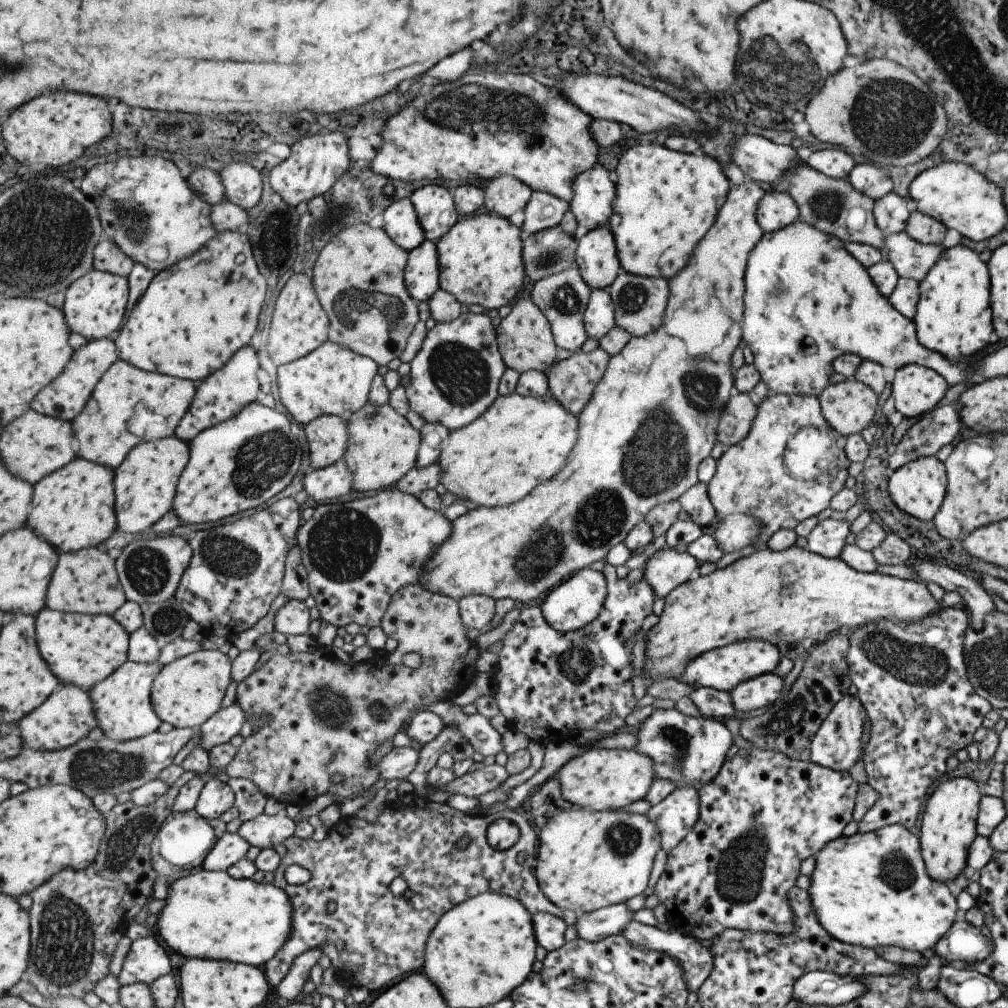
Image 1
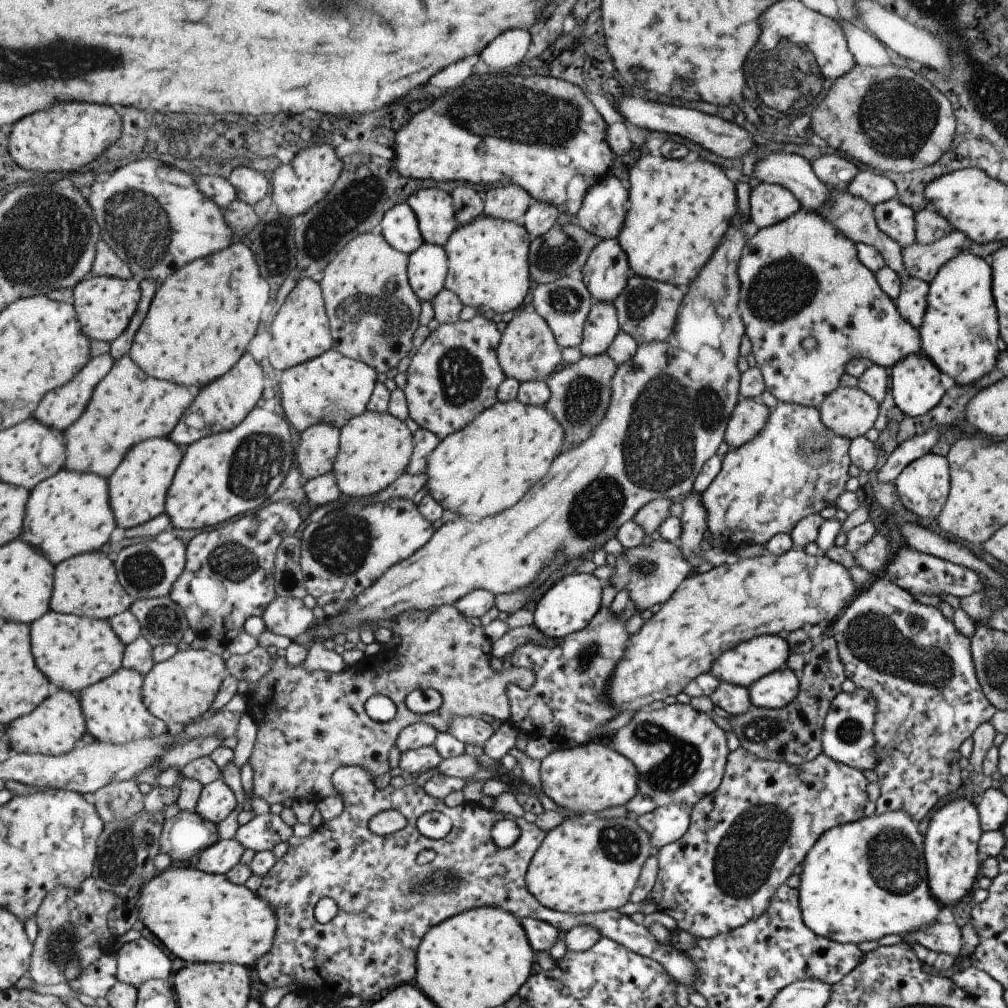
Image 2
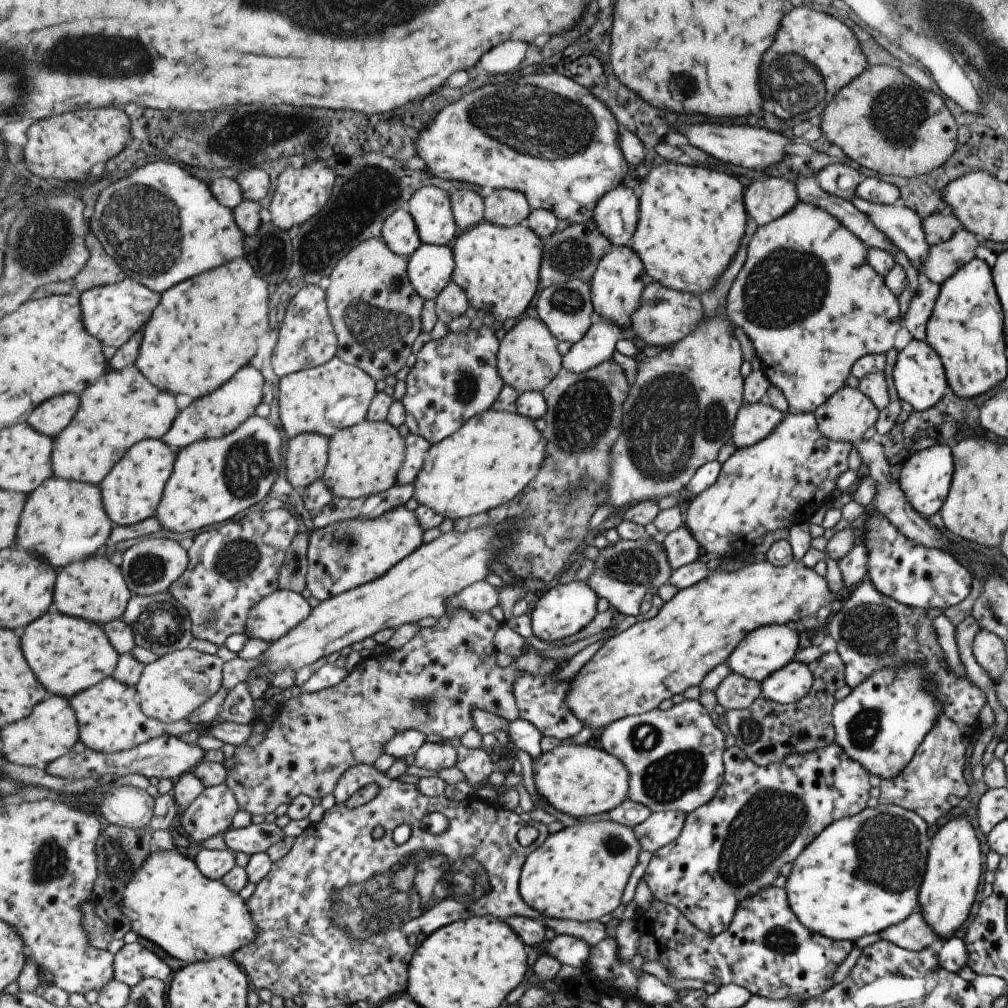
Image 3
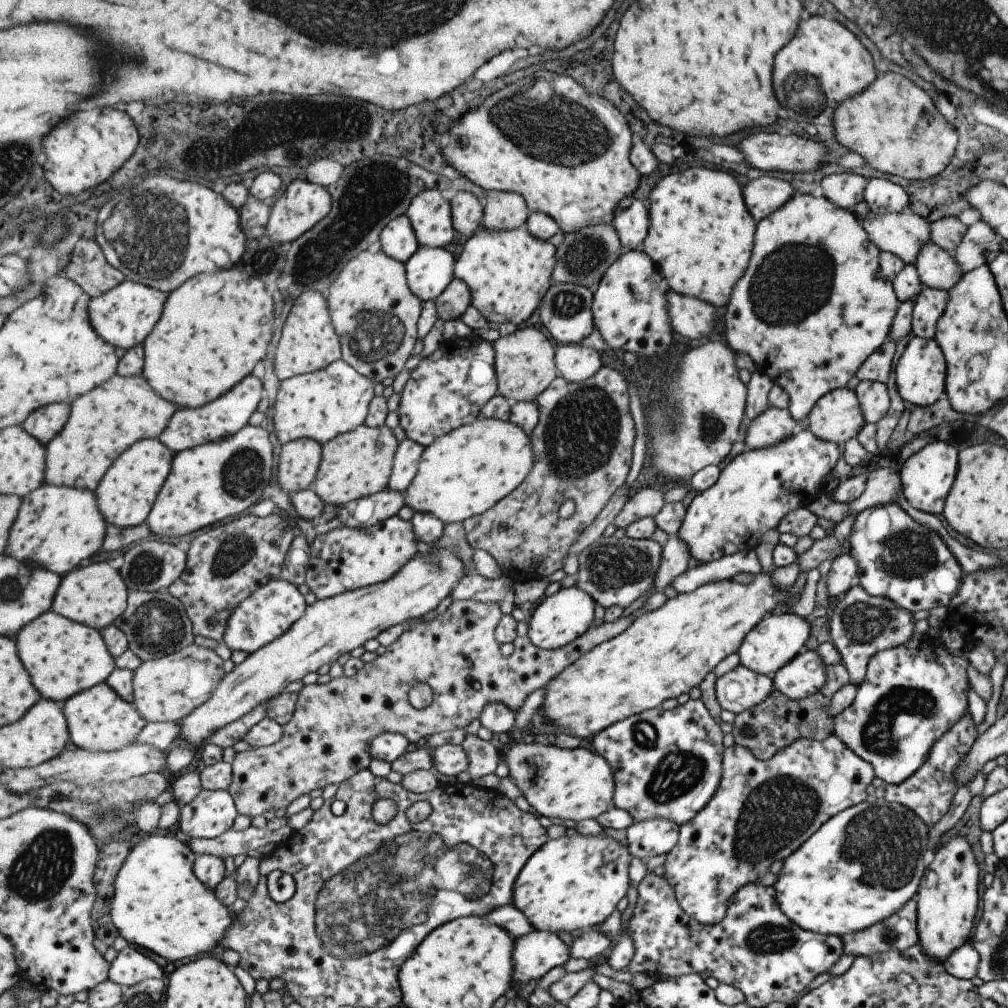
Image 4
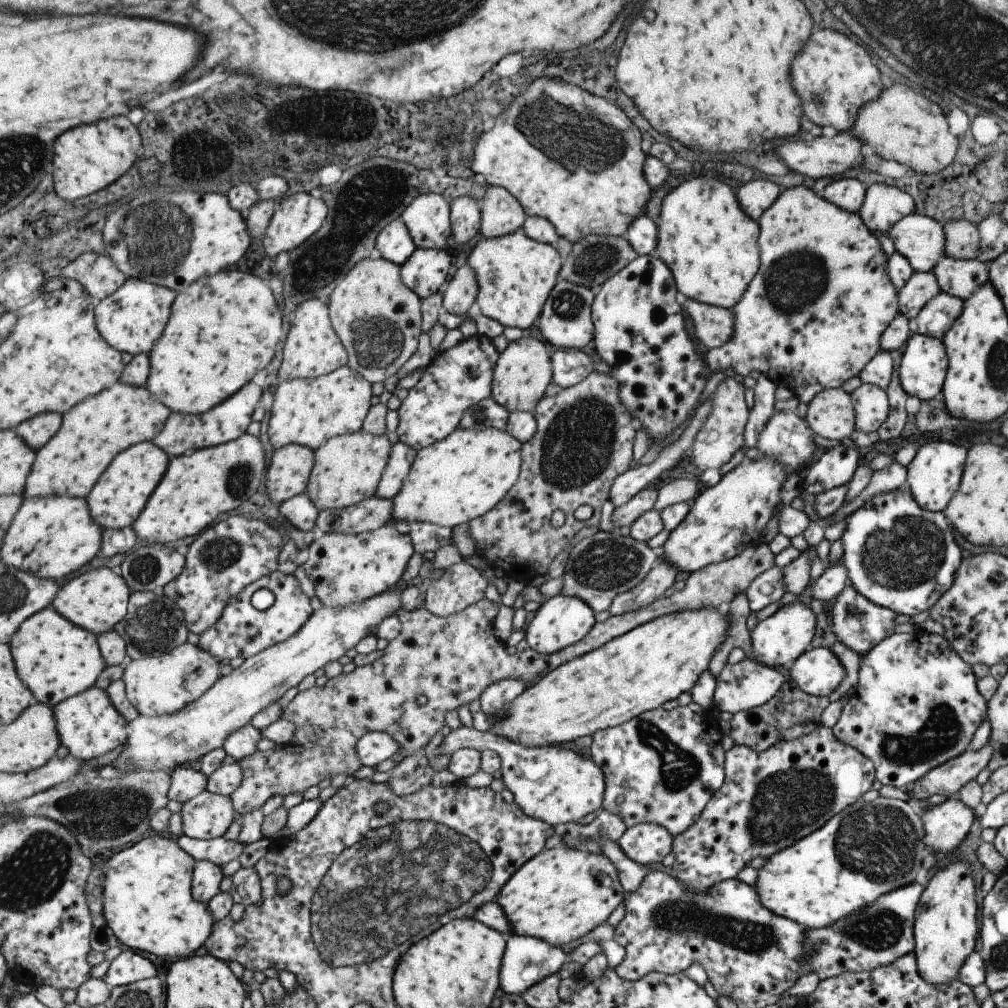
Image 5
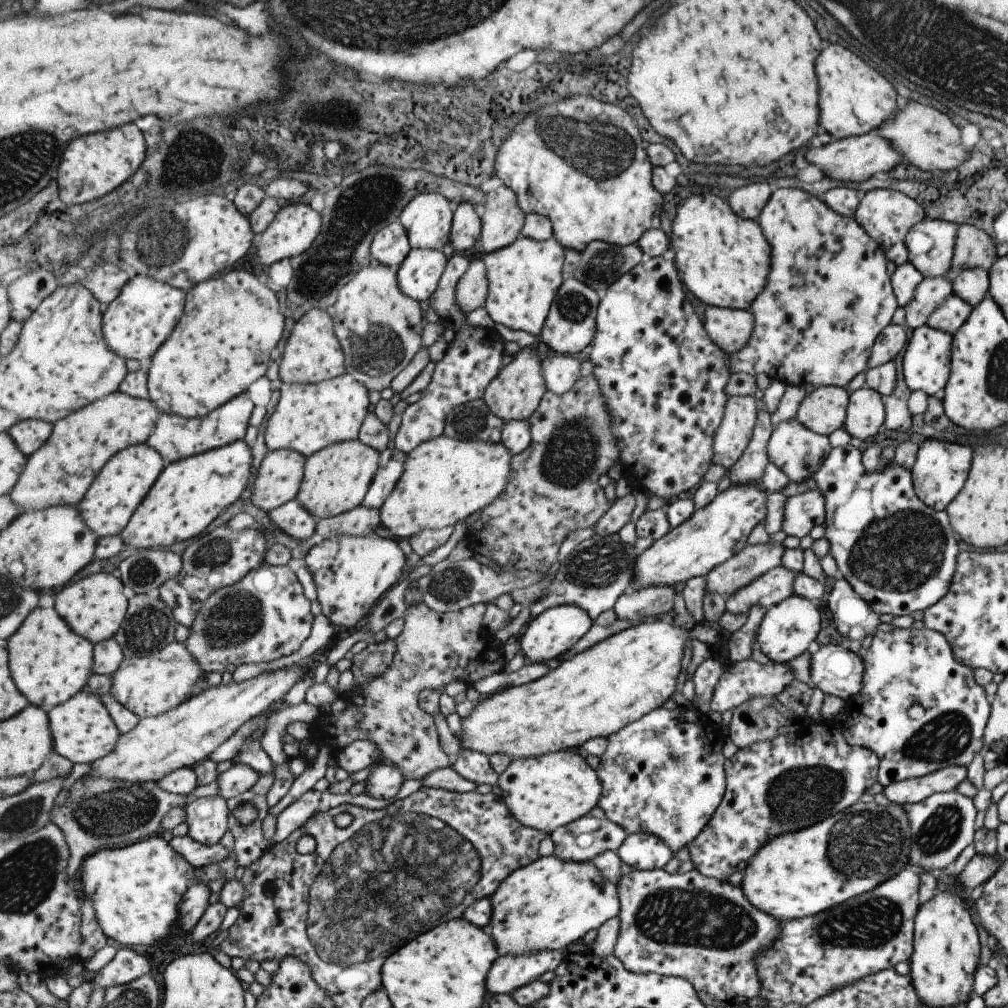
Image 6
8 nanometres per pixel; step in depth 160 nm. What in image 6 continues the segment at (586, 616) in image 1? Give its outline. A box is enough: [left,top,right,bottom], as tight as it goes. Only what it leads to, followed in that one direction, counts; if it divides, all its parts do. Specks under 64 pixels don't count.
[521,604,593,664]

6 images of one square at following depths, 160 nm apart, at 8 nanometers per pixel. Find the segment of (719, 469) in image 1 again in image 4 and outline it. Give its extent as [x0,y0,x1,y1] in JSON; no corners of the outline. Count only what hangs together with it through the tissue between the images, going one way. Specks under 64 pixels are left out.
[676,429,840,563]

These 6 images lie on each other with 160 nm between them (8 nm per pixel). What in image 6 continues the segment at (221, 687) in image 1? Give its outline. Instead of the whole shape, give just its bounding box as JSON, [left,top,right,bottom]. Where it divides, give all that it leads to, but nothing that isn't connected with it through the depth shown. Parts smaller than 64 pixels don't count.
[113,642,205,719]

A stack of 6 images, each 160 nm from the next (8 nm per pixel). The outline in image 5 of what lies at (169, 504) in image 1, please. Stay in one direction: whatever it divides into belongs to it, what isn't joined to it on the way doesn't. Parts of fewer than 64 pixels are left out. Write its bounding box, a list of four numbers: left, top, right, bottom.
[86,441,171,530]

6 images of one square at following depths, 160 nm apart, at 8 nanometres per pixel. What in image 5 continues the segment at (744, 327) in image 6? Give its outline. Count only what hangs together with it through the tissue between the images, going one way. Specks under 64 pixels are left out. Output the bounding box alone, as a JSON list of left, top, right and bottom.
[683,298,734,349]

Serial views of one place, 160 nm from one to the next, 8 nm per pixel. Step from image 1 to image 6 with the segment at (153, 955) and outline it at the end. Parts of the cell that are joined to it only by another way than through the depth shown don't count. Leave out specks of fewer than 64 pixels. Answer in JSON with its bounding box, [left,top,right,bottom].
[93,950,151,989]

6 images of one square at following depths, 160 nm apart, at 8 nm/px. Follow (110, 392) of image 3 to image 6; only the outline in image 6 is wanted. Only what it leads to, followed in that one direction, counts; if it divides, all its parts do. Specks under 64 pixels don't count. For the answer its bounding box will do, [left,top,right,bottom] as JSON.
[11,391,161,514]

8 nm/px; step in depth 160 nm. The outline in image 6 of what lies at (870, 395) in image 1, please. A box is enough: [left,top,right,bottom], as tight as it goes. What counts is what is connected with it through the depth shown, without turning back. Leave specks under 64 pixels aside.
[794,388,847,437]

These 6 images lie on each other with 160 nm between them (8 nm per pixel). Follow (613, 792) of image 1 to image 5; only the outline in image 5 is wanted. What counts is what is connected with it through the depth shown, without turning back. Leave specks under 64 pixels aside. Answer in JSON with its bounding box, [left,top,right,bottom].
[434,724,607,826]

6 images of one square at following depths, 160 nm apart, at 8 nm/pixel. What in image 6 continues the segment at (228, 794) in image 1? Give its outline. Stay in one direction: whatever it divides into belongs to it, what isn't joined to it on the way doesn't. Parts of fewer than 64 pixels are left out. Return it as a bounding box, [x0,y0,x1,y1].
[186,793,232,844]

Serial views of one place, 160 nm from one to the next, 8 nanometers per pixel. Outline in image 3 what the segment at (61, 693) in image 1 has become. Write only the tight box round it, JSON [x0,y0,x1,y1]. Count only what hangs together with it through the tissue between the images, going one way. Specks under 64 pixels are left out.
[1,694,80,770]

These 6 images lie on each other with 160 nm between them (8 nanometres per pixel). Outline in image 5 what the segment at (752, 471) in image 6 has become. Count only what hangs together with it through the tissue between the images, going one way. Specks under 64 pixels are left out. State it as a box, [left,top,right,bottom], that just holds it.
[741,375,776,454]

